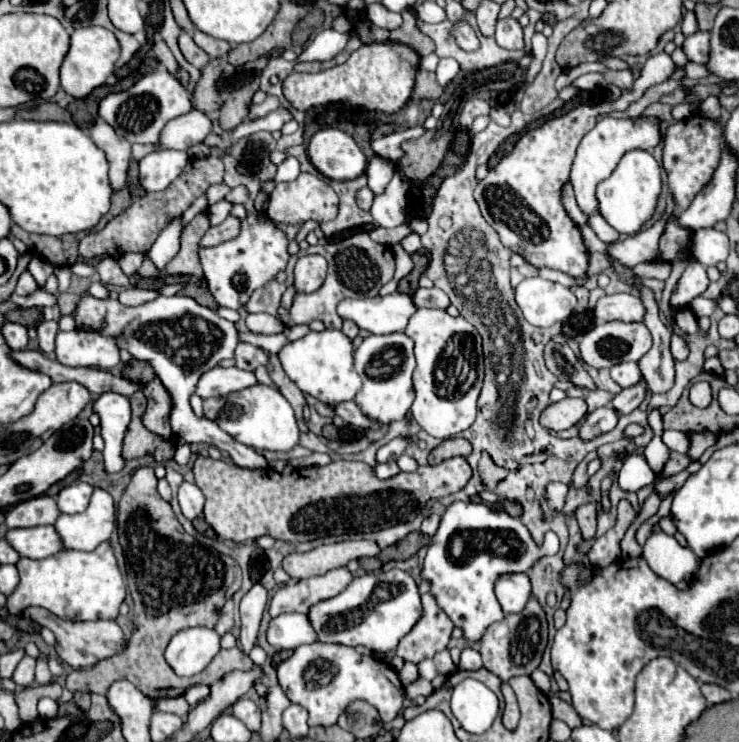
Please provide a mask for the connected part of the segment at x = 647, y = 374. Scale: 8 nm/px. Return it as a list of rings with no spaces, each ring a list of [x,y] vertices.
[[[643,288],[641,296],[647,316],[645,316],[645,326],[651,330],[653,336],[653,346],[651,350],[639,360],[639,368],[643,372],[643,378],[653,394],[665,393],[673,386],[673,356],[669,352],[669,340],[671,340],[671,330],[661,322],[657,302],[653,300],[651,290]]]

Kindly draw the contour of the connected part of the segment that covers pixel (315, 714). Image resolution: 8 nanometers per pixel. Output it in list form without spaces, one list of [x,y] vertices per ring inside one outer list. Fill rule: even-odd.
[[[323,642],[299,646],[291,658],[279,664],[277,676],[279,684],[285,688],[287,698],[307,708],[309,726],[337,724],[337,718],[355,700],[365,700],[373,704],[379,710],[381,720],[391,722],[401,712],[405,700],[405,690],[399,682],[397,672],[385,662],[375,660],[373,656],[359,654],[351,646],[337,646]]]

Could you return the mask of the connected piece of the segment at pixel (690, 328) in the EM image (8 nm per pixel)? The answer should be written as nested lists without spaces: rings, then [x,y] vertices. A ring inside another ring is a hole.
[[[683,306],[683,308],[677,308],[675,312],[675,322],[679,326],[681,332],[685,334],[695,334],[699,328],[697,328],[697,316],[693,314],[693,310],[689,306]]]

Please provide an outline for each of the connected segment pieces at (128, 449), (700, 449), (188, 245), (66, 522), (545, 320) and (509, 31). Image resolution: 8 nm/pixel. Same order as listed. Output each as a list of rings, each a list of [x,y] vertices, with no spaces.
[[[135,392],[133,396],[129,396],[129,402],[131,402],[131,424],[123,440],[123,458],[131,460],[151,454],[155,456],[157,462],[163,462],[163,450],[171,452],[169,458],[173,458],[175,442],[149,432],[141,422],[141,414],[145,414],[145,394]]]
[[[697,432],[697,434],[689,434],[691,436],[691,450],[689,450],[689,456],[691,460],[699,460],[699,456],[713,446],[717,434],[713,432]]]
[[[197,214],[191,224],[181,234],[181,250],[177,256],[165,266],[167,274],[187,274],[187,276],[203,276],[199,262],[199,242],[209,228],[207,214]]]
[[[95,488],[89,508],[81,514],[61,514],[55,522],[65,548],[91,552],[115,530],[115,502],[107,490]]]
[[[539,276],[525,278],[515,288],[515,300],[525,320],[541,328],[565,322],[577,306],[577,298],[567,286],[561,286]]]
[[[505,18],[497,22],[497,30],[495,30],[495,40],[499,46],[503,48],[517,48],[517,50],[525,50],[525,42],[523,42],[523,30],[519,26],[517,20],[513,18]]]

